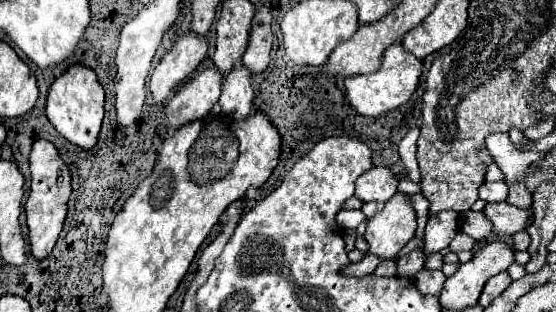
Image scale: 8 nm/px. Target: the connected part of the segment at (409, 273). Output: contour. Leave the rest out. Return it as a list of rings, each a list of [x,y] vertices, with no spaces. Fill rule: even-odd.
[[[416,248],[416,250],[410,252],[408,256],[398,258],[396,268],[398,268],[396,274],[398,274],[400,278],[414,278],[414,274],[424,268],[424,250],[422,250],[422,248]]]

